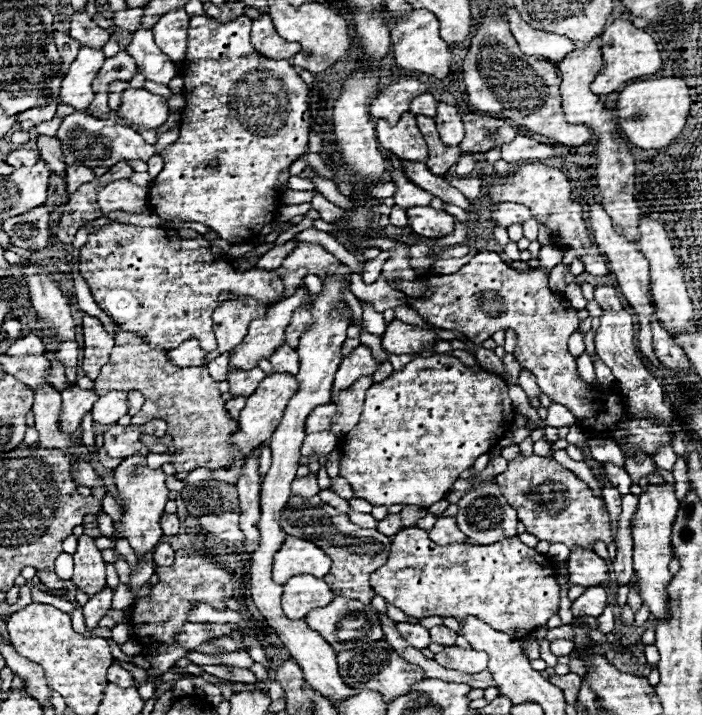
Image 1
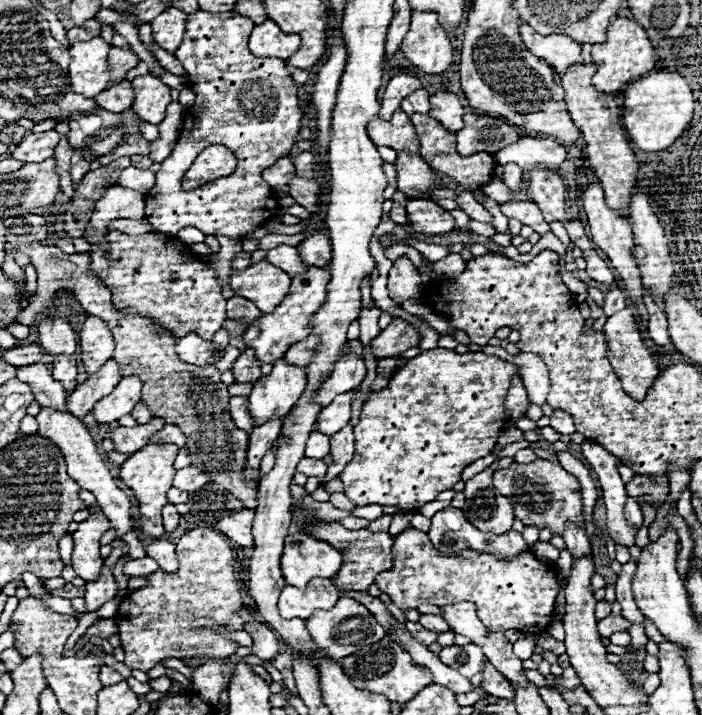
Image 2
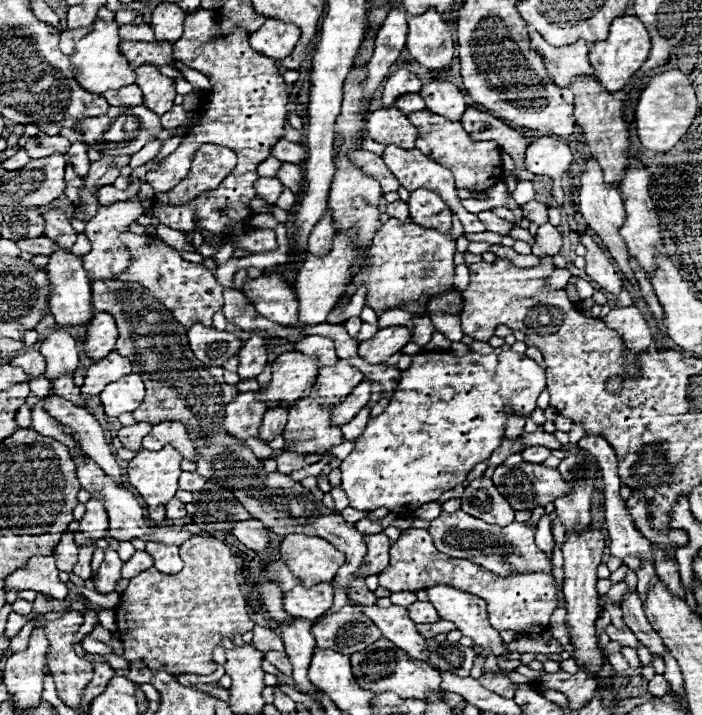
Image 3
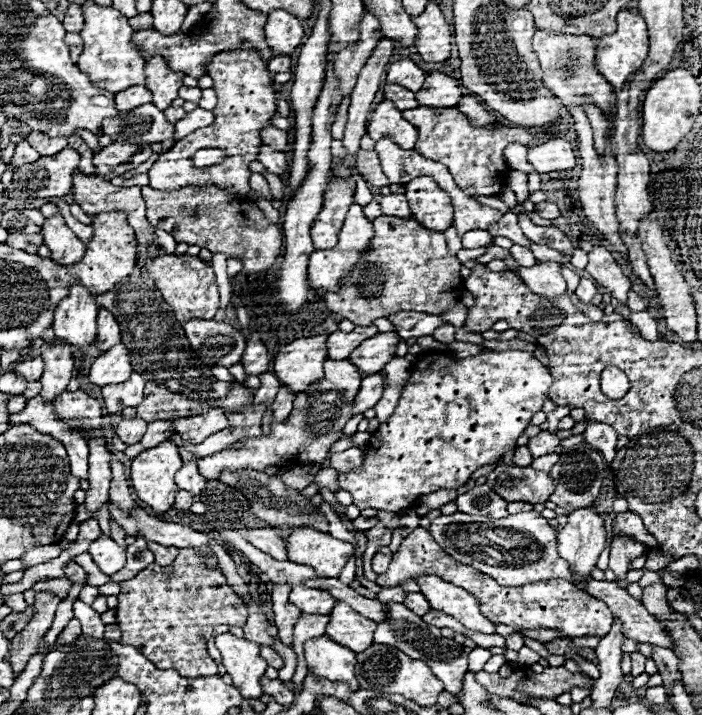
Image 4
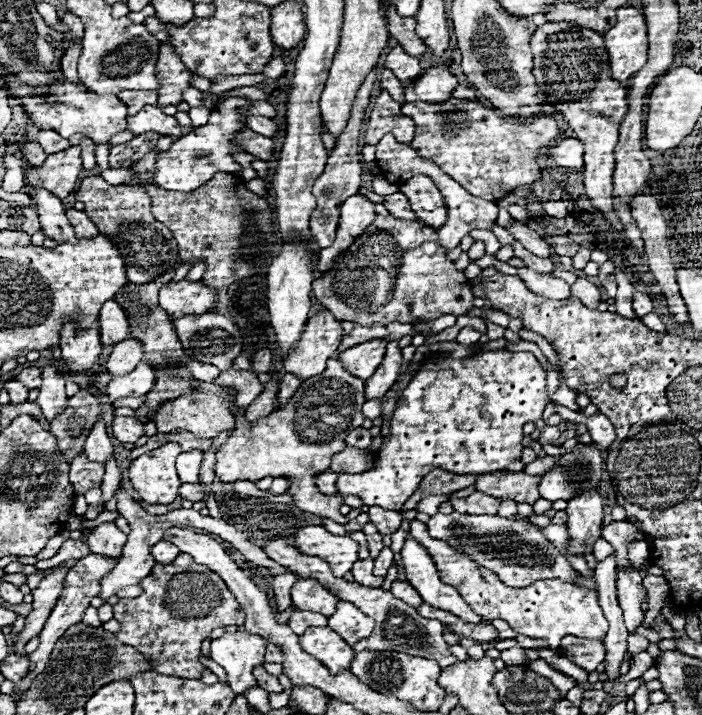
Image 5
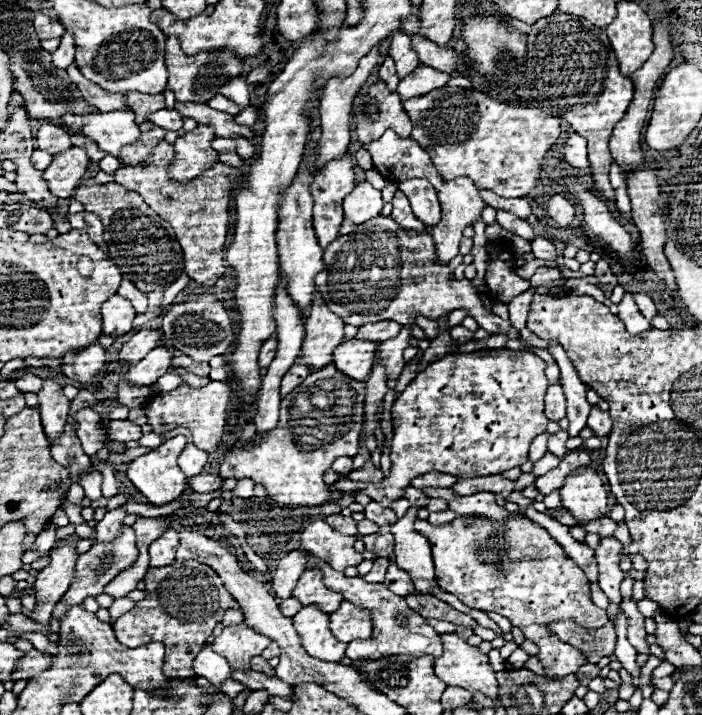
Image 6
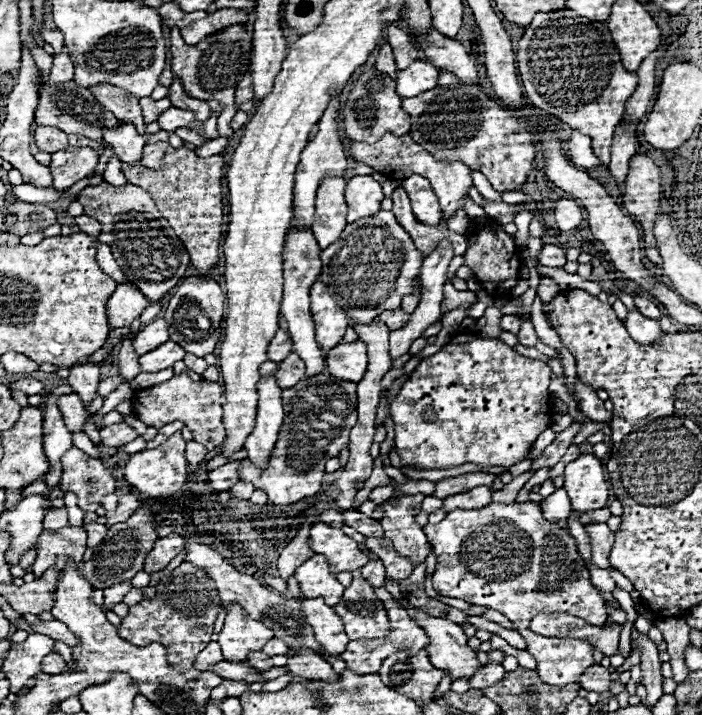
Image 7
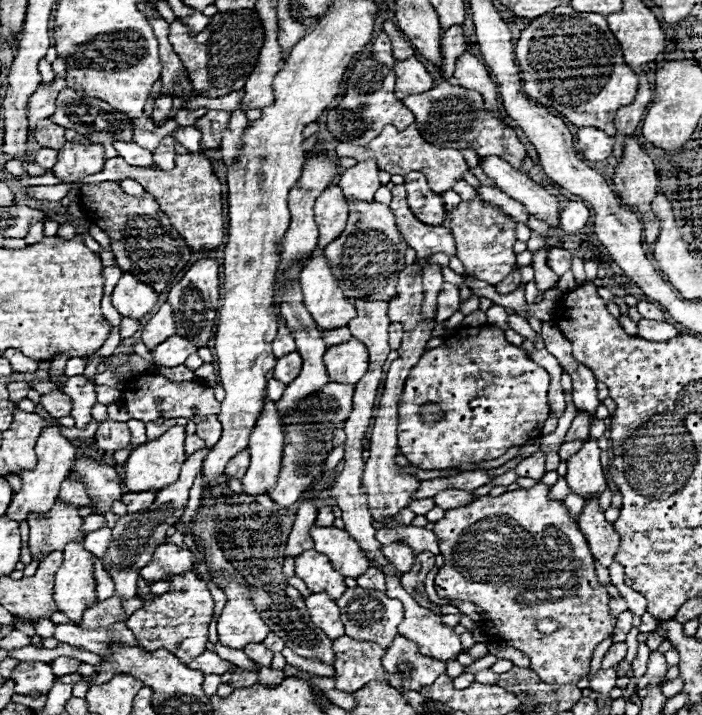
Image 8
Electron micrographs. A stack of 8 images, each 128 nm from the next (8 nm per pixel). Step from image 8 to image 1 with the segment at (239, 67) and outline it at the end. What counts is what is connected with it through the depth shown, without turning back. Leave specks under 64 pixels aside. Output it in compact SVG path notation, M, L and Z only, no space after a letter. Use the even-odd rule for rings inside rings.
M128 88L122 92L122 104L118 114L142 128L160 128L170 114L164 96L152 94L144 88Z

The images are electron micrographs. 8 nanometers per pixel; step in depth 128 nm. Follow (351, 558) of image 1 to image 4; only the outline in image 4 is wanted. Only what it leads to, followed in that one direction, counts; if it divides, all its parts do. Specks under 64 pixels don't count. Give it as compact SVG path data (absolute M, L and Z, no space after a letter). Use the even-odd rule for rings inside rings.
M386 546L386 548L380 548L380 552L378 552L378 554L374 556L374 560L372 560L372 568L374 568L374 572L376 572L376 574L386 572L390 560L392 560L392 552L390 552L390 548L388 548L388 546Z

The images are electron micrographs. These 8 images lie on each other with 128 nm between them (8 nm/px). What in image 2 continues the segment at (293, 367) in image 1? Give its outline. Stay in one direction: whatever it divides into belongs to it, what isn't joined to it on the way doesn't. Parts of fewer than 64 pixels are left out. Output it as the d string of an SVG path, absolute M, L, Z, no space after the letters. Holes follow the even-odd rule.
M310 334L305 340L294 343L288 348L288 352L286 352L286 362L288 362L288 364L294 364L294 366L306 368L306 366L314 360L318 346L320 346L318 336Z

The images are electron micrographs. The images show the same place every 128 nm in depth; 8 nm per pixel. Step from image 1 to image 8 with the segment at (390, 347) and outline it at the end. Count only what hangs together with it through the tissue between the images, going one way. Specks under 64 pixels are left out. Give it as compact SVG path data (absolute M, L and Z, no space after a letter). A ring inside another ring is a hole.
M348 340L336 346L330 346L324 352L324 364L330 380L342 384L356 384L368 368L368 350L358 340Z

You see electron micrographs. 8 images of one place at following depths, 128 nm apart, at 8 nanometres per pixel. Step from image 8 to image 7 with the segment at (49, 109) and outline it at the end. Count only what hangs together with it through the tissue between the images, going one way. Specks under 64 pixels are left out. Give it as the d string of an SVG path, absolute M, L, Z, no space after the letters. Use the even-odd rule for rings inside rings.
M64 48L62 54L54 56L54 66L52 66L52 72L48 76L48 84L64 84L64 82L70 82L72 80L72 74L74 74L74 64L68 56L68 50Z

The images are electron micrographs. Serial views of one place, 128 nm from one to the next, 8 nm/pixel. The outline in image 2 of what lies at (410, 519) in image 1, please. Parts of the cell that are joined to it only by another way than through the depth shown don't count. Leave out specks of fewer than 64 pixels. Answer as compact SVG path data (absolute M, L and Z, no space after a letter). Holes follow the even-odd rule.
M398 512L398 514L394 514L394 520L392 520L392 524L390 524L390 534L392 536L398 536L400 532L404 532L406 528L410 528L410 518L412 518L412 514L410 512Z

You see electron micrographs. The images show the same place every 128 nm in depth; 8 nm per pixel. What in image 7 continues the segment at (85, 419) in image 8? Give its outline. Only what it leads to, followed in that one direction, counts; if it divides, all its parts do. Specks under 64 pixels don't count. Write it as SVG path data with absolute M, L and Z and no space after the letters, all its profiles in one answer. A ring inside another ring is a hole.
M82 364L72 366L68 376L68 386L74 394L80 396L84 408L92 404L92 400L98 396L98 382L100 382L100 366L98 364Z

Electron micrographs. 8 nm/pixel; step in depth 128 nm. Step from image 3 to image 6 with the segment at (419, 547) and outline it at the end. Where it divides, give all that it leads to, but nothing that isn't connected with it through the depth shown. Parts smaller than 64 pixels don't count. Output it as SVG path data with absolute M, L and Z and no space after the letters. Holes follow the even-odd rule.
M456 516L442 526L416 520L414 528L430 540L438 586L474 610L498 612L506 616L512 626L518 626L524 636L538 646L538 660L548 678L560 680L576 674L578 668L586 664L584 654L560 642L546 630L546 624L570 618L586 628L600 628L608 622L608 614L592 604L588 578L546 528L530 518L492 520L484 516Z

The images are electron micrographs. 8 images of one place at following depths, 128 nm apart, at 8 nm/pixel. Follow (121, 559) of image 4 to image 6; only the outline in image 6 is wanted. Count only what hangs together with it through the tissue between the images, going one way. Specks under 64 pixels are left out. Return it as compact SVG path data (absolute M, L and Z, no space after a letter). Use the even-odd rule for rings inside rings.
M124 506L106 512L106 516L96 524L96 542L106 542L116 538L120 532L120 520L124 520L124 516L126 516Z

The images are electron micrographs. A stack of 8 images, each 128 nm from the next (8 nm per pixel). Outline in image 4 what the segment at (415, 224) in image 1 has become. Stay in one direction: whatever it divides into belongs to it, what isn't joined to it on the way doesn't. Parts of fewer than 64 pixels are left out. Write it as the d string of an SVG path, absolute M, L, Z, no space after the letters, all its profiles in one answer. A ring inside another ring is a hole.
M418 176L406 184L406 198L410 202L412 218L426 228L444 232L452 226L452 204L446 192L428 176Z

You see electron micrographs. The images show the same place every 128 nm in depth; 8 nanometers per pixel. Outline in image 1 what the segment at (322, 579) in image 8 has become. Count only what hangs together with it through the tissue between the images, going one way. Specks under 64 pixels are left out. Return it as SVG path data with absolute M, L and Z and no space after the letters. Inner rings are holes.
M294 576L284 584L282 608L290 620L302 620L310 610L322 608L334 600L334 592L322 578Z

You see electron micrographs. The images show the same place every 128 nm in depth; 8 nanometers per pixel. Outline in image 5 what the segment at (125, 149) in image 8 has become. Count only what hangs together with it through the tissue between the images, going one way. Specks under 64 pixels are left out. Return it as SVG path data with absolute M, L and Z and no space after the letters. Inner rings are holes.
M62 78L60 82L50 86L50 94L44 98L32 98L28 96L30 92L26 90L26 86L22 84L4 84L10 90L10 96L16 98L18 104L24 106L24 110L34 116L40 110L40 128L46 130L56 130L62 138L70 138L72 134L84 134L86 138L94 140L96 144L108 144L110 146L110 138L116 132L122 132L128 128L126 118L128 118L128 108L126 104L122 104L116 96L112 94L96 94L96 92L88 92L82 86L72 84L70 80Z

